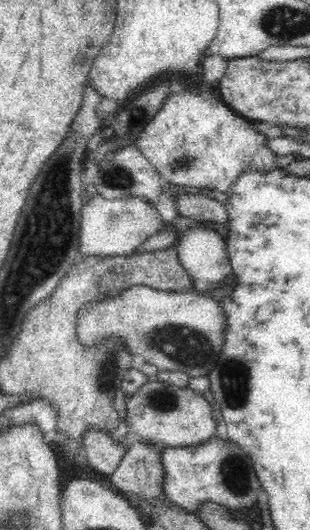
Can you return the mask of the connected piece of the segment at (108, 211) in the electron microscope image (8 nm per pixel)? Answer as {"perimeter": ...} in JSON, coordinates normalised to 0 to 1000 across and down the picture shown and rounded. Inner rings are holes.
{"perimeter":[[[306,364],[306,370],[268,387],[261,398],[252,491],[432,479],[445,470],[458,470],[471,451],[506,440],[523,423],[497,396],[497,385],[432,372],[355,379]]]}

